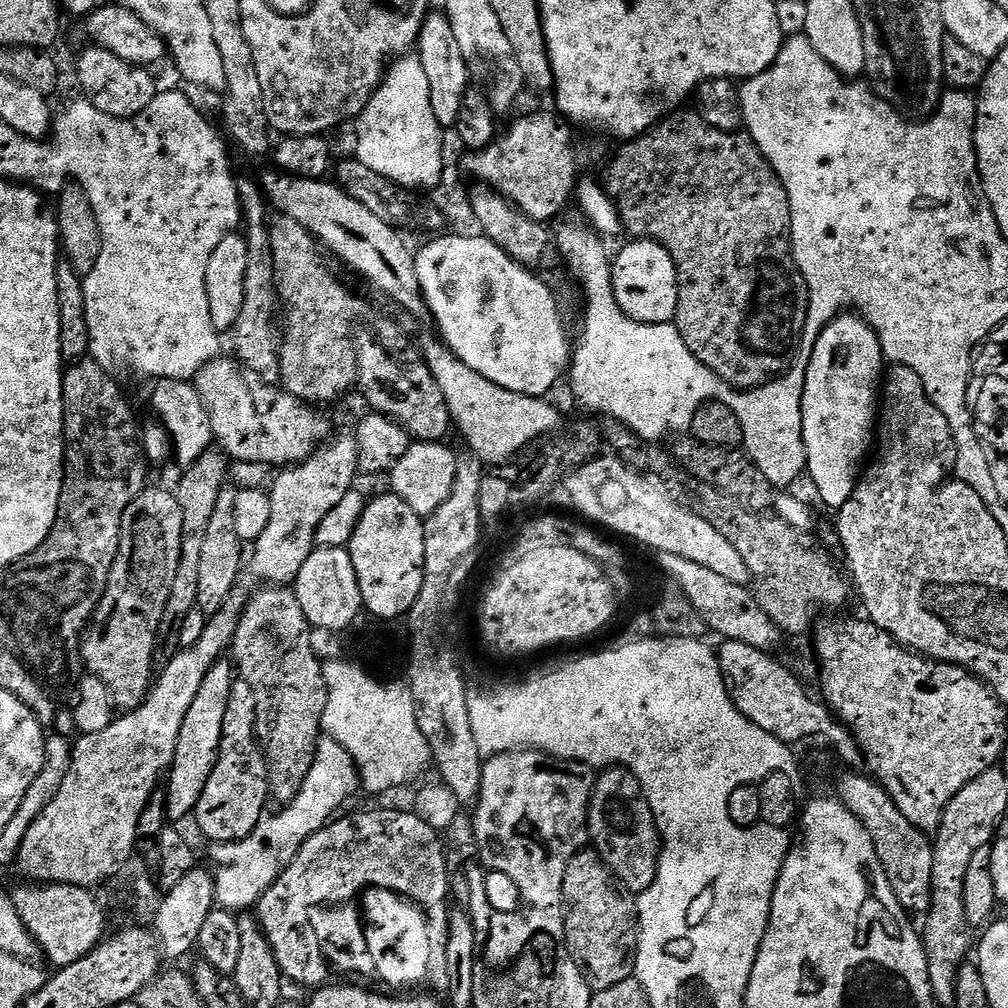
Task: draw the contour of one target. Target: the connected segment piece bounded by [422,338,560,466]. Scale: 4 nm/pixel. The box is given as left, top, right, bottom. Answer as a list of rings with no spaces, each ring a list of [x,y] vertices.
[[[440,338],[428,340],[422,344],[422,360],[428,365],[430,374],[434,374],[434,382],[438,382],[446,398],[446,406],[452,415],[455,431],[460,431],[461,438],[468,443],[468,448],[472,451],[469,453],[485,466],[503,466],[509,463],[515,457],[512,456],[515,452],[523,453],[533,442],[543,441],[549,434],[555,433],[552,431],[560,424],[560,416],[556,413],[555,406],[547,404],[549,402],[547,399],[511,392],[482,378],[478,370],[470,370],[470,366],[466,366],[466,362],[459,360]]]

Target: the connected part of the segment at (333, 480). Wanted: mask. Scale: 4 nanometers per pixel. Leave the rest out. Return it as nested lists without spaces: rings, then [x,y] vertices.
[[[355,435],[340,436],[334,440],[325,443],[310,459],[281,471],[284,473],[273,482],[272,488],[270,487],[272,498],[270,522],[254,542],[256,553],[253,554],[252,561],[249,564],[247,561],[246,564],[247,571],[248,568],[252,571],[254,579],[264,580],[260,582],[275,582],[280,586],[291,585],[296,579],[298,570],[302,570],[306,558],[310,558],[312,549],[316,547],[316,531],[318,526],[322,526],[322,518],[326,518],[326,514],[330,514],[330,510],[334,510],[334,506],[338,506],[338,502],[342,502],[342,498],[346,498],[346,494],[353,491],[355,484],[352,483],[360,472],[358,462],[360,451],[356,445]]]

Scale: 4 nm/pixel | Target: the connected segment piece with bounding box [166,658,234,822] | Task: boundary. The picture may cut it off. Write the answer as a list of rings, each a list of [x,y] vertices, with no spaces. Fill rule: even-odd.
[[[221,658],[208,671],[202,690],[198,690],[194,703],[182,722],[182,734],[178,736],[178,750],[174,754],[172,767],[166,773],[166,791],[168,794],[168,818],[172,822],[184,820],[195,813],[206,782],[218,762],[220,743],[222,742],[223,722],[226,719],[227,703],[230,702],[234,664],[231,659]]]

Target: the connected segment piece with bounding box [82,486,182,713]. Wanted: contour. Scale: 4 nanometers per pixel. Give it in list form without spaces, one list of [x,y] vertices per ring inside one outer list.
[[[145,487],[144,492],[138,494],[138,498],[134,498],[126,510],[120,549],[110,570],[108,588],[92,615],[92,622],[82,641],[85,669],[105,684],[111,703],[121,713],[134,711],[154,687],[152,667],[156,664],[156,639],[162,633],[166,604],[170,602],[170,590],[174,587],[174,578],[178,578],[178,566],[182,558],[182,506],[178,506],[175,491],[168,489],[167,492],[164,488],[152,487]]]

